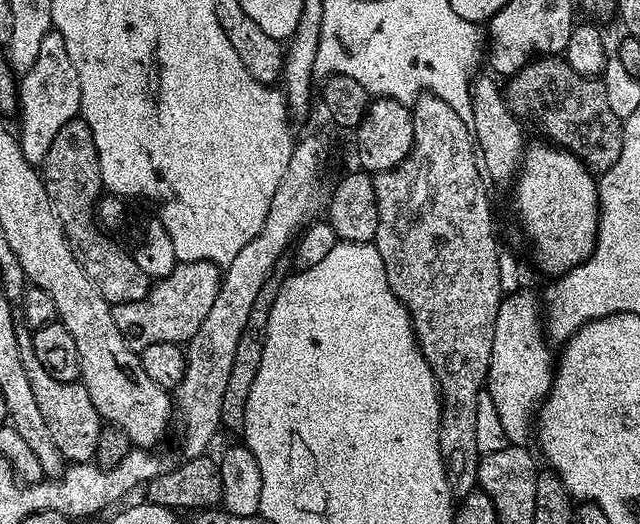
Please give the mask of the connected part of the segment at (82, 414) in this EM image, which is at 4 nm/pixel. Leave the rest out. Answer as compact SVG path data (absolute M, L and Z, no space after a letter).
M20 323L16 326L18 343L22 351L22 368L26 371L26 379L30 379L30 388L34 390L34 399L46 419L46 428L50 430L54 438L54 447L64 456L68 463L88 463L96 456L98 447L98 435L102 428L102 418L99 411L90 403L90 391L80 381L63 381L54 379L38 355L34 355L32 346L33 330L27 325Z

